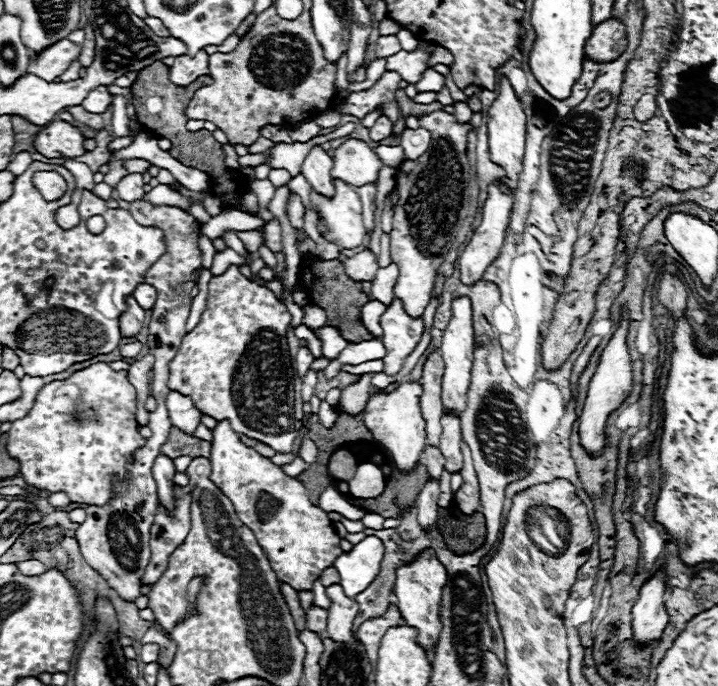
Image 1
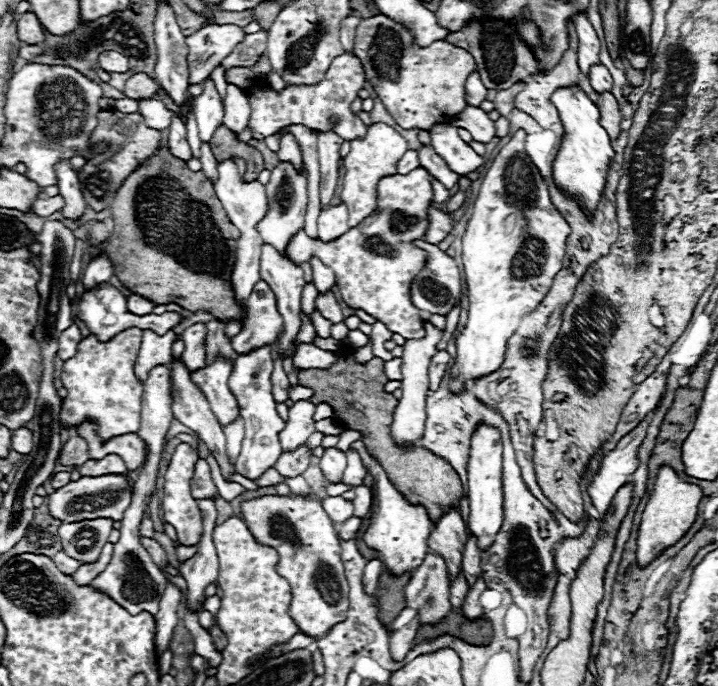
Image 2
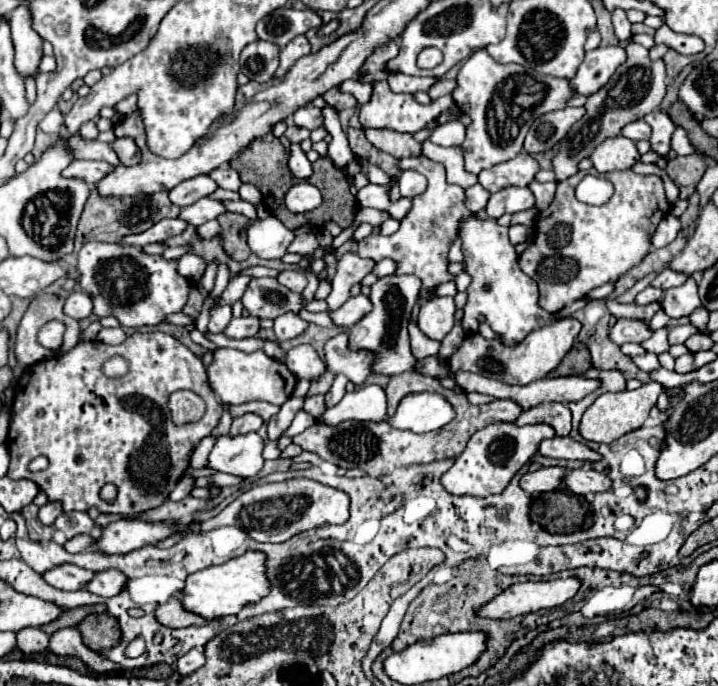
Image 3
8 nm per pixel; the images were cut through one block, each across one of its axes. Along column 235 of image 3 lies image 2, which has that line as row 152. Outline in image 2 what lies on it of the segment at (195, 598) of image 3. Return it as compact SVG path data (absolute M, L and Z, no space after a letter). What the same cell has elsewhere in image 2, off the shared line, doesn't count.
M558 88L552 94L552 104L558 108L562 126L564 126L564 140L562 148L554 160L554 184L570 198L574 198L582 212L592 218L592 212L602 200L606 188L606 176L610 170L610 158L614 156L610 136L600 126L600 110L598 106L578 88Z

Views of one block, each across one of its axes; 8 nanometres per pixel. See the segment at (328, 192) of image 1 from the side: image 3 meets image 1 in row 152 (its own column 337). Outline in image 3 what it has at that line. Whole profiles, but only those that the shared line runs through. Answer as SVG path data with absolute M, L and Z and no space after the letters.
M358 294L358 296L352 296L350 300L346 300L338 310L328 310L328 316L332 318L334 326L350 328L358 320L362 320L362 316L366 316L366 312L370 312L370 300L366 300L364 294Z

